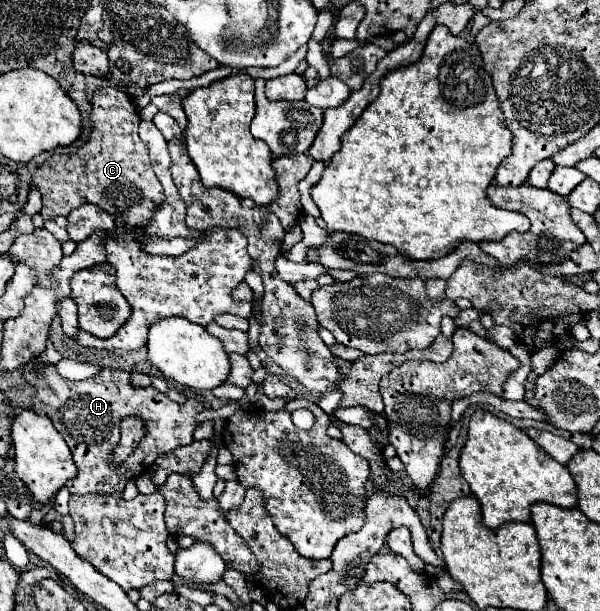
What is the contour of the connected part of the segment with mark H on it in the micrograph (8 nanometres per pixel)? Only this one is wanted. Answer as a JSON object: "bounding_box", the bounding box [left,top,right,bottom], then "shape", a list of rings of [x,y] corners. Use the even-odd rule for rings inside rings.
{"bounding_box":[22,363,204,495],"shape":[[[28,363],[22,369],[22,375],[36,389],[36,399],[30,409],[38,415],[50,417],[54,421],[56,431],[64,437],[72,451],[78,475],[70,479],[66,487],[70,493],[76,495],[122,493],[128,479],[136,479],[146,469],[150,471],[160,455],[192,443],[192,435],[198,427],[196,415],[204,409],[204,405],[196,399],[188,399],[184,405],[178,405],[152,385],[134,387],[130,373],[122,369],[102,369],[92,379],[68,381],[58,375],[54,365],[40,365],[40,369],[32,369],[32,365]],[[128,415],[138,417],[142,421],[150,421],[150,427],[148,433],[136,445],[134,453],[120,465],[112,465],[110,455],[120,441],[120,419]]]}

